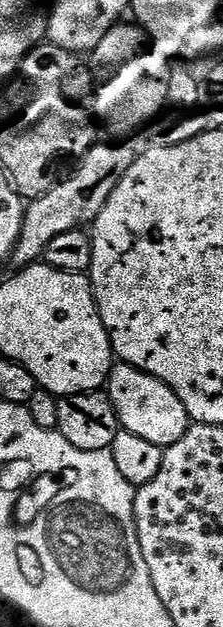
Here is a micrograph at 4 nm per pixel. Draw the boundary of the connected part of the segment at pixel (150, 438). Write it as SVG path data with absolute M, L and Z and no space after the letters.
M124 363L113 366L107 382L107 392L115 407L117 424L124 432L139 435L139 439L147 439L147 443L155 443L168 447L179 443L190 427L189 416L179 403L179 395L171 387L167 387L159 379L139 371Z

